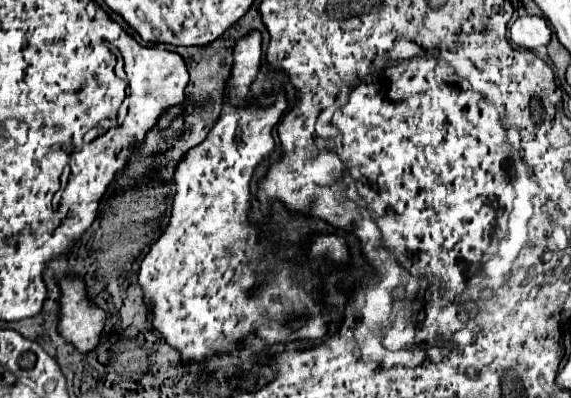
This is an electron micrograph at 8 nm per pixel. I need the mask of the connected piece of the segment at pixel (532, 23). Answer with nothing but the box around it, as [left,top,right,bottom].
[509,16,551,50]

